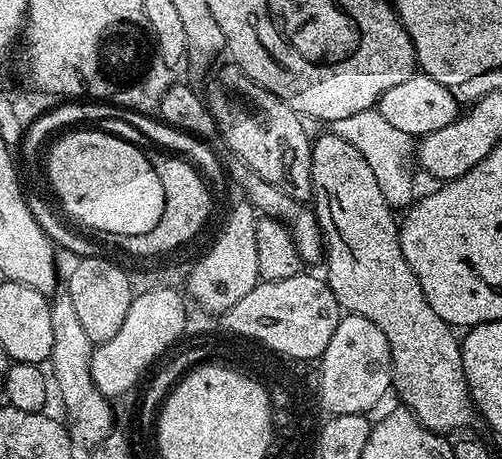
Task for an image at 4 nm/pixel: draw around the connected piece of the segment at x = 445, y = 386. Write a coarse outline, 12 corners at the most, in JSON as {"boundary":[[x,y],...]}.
{"boundary":[[313,141],[324,279],[425,428],[475,419],[455,329],[352,142]]}

